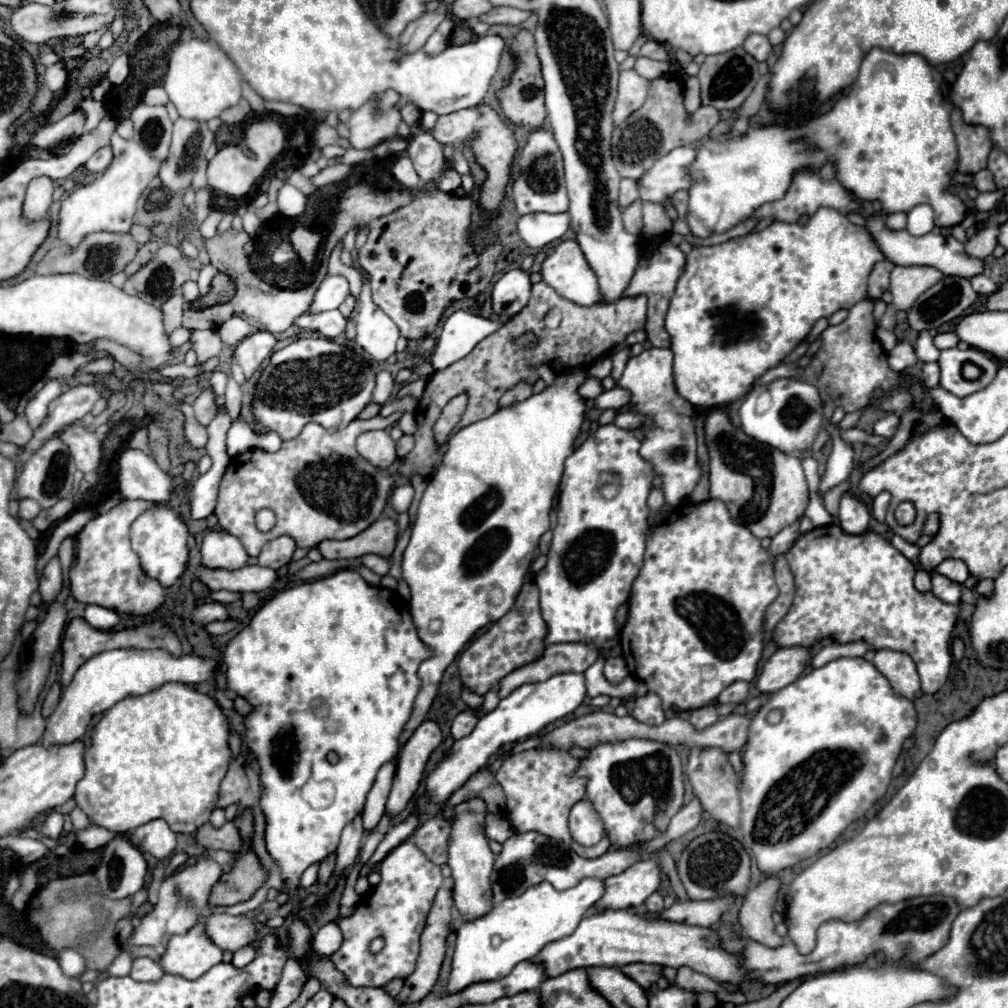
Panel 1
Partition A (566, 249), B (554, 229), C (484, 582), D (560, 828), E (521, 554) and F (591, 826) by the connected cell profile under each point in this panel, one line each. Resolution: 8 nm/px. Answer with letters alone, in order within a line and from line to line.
A
B
C E
D
F

